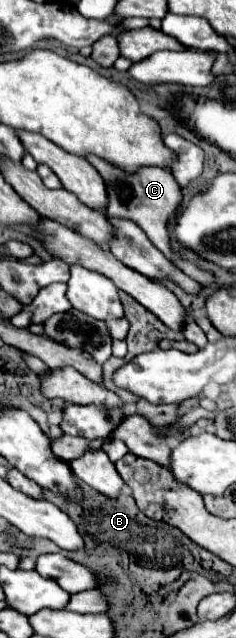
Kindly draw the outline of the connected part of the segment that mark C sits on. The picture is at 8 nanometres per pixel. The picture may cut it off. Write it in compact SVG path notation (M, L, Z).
M87 155L87 161L97 169L97 173L103 177L107 187L107 211L109 215L121 215L125 219L133 219L151 239L151 243L167 257L171 259L183 273L187 273L191 279L199 283L211 283L213 277L207 271L197 269L193 263L187 263L169 249L169 231L165 227L167 219L175 215L179 203L181 203L181 189L177 187L177 181L173 179L171 171L165 167L141 167L135 173L127 173L105 159L99 159L97 155Z

